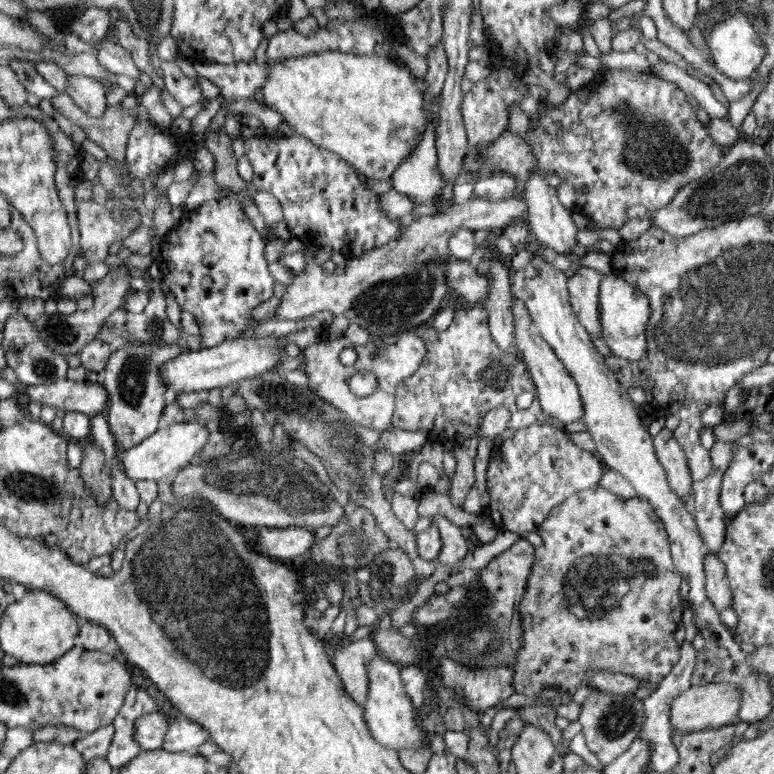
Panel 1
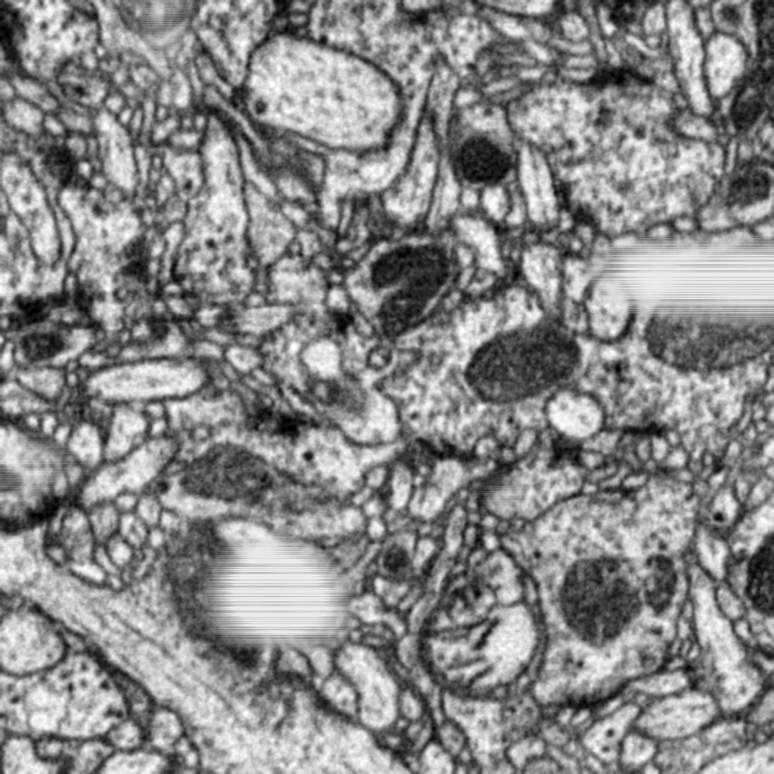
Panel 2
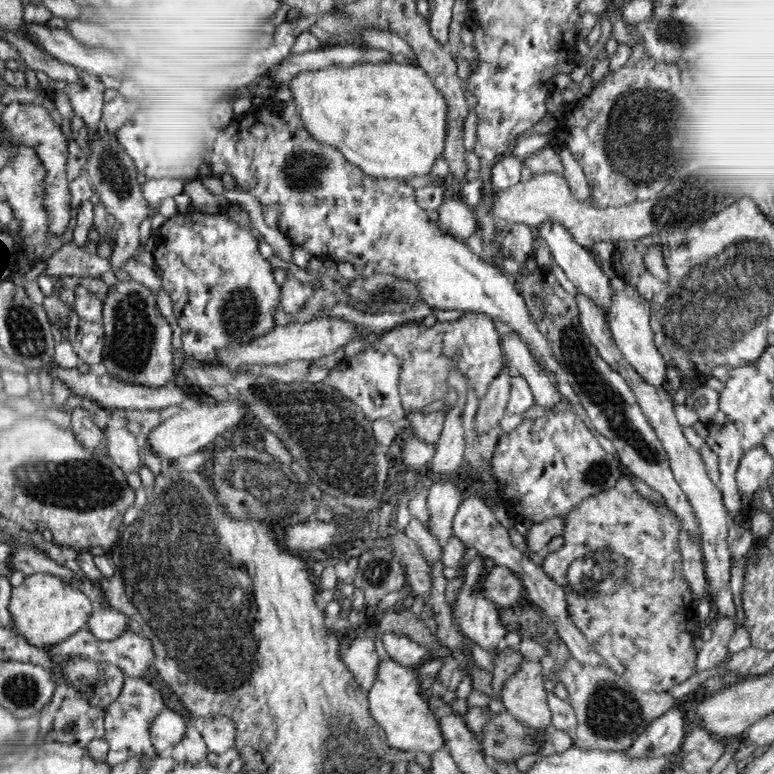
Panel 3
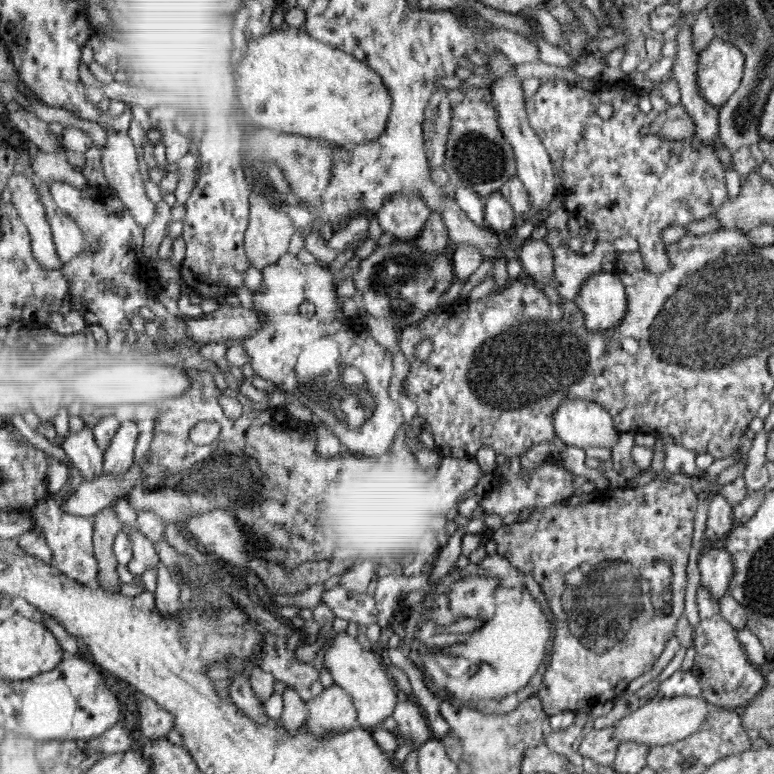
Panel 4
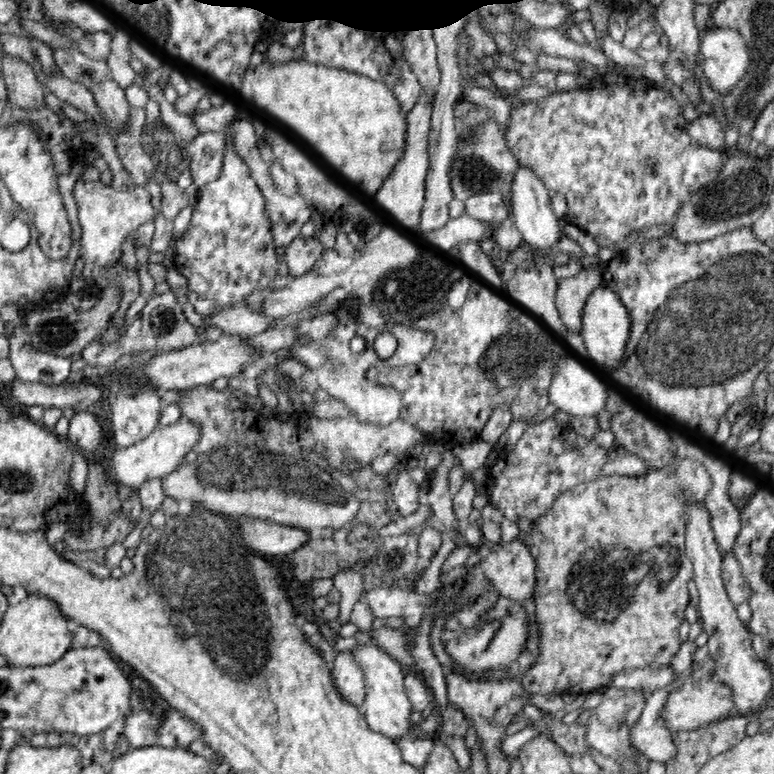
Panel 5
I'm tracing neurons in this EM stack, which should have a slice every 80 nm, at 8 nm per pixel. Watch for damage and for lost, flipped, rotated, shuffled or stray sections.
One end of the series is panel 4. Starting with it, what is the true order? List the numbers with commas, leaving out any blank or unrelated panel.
4, 2, 5, 1, 3

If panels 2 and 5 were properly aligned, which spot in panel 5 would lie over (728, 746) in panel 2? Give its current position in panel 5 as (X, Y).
(732, 741)

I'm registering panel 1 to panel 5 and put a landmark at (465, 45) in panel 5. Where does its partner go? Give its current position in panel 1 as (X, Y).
(472, 35)

